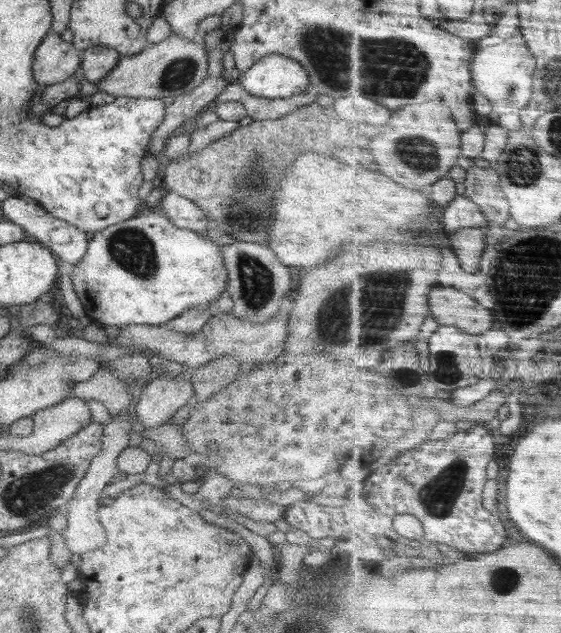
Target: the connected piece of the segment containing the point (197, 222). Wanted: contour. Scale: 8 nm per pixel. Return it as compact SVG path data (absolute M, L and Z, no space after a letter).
M165 189L160 207L175 227L188 229L207 237L207 230L210 228L208 217L190 199Z

